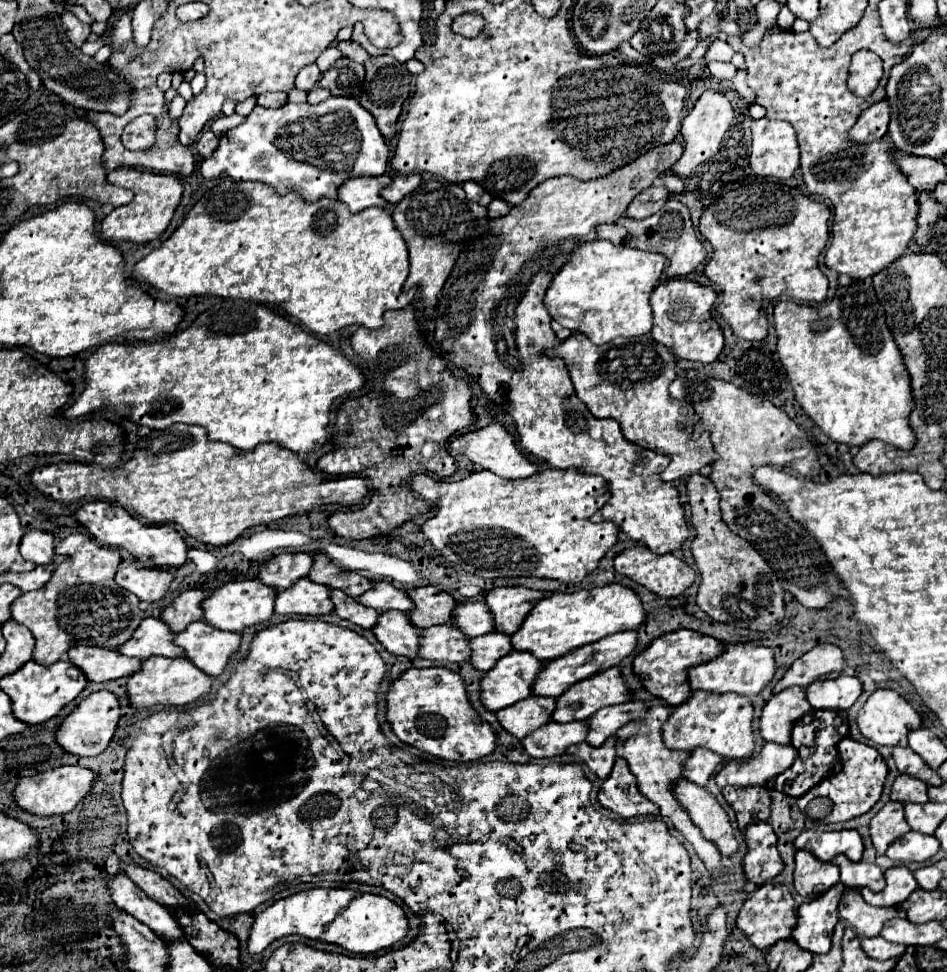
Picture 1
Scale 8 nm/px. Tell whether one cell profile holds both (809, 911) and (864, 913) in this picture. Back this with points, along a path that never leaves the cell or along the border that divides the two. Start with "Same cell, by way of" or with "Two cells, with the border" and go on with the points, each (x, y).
Two cells, with the border (839, 918), (839, 901), (840, 898), (844, 895), (844, 890), (847, 890), (848, 888)

